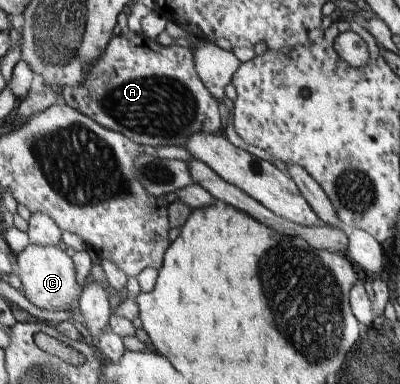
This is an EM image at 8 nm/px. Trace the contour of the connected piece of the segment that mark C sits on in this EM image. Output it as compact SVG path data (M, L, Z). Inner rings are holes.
M30 244L16 258L24 296L38 308L55 312L66 311L67 307L81 296L81 287L75 281L73 261L59 247L39 247Z

